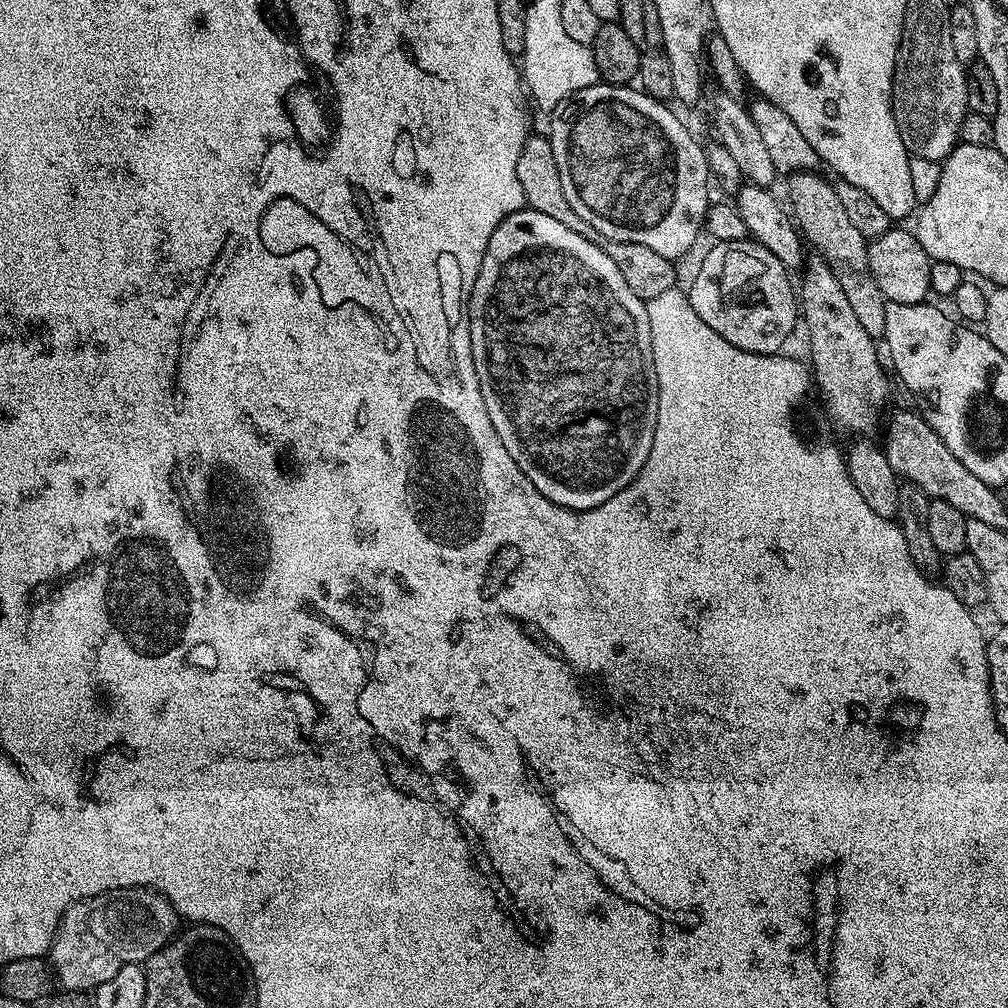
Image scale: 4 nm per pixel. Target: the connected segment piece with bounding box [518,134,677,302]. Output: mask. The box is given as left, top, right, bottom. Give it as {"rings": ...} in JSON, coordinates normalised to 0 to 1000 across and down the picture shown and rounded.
{"rings":[[[525,134],[518,145],[518,153],[514,153],[514,181],[518,181],[518,192],[523,205],[551,216],[553,220],[558,220],[558,224],[569,228],[569,232],[577,232],[577,236],[589,240],[589,244],[593,244],[593,248],[602,252],[605,260],[609,260],[609,264],[617,268],[617,276],[621,276],[621,284],[625,284],[625,288],[629,288],[629,292],[633,292],[635,298],[642,300],[654,294],[660,294],[670,287],[667,285],[671,282],[672,263],[668,259],[657,256],[657,252],[645,248],[645,244],[622,242],[613,240],[609,236],[601,236],[601,232],[589,228],[585,220],[569,212],[569,204],[565,204],[565,200],[562,200],[560,195],[558,181],[554,174],[554,161],[550,157],[548,141],[543,134]]]}

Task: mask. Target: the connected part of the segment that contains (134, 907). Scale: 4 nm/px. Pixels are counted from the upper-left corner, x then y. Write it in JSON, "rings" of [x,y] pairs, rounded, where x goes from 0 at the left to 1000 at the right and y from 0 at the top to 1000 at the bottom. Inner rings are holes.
{"rings":[[[118,881],[78,893],[63,904],[52,931],[50,959],[55,975],[69,984],[99,980],[101,974],[109,974],[121,958],[142,957],[148,952],[176,928],[175,916],[175,902],[149,881]]]}

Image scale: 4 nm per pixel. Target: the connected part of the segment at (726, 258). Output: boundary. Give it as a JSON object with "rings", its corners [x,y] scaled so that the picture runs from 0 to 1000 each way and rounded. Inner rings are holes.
{"rings":[[[745,236],[715,238],[705,244],[687,283],[681,287],[688,312],[692,312],[708,331],[732,343],[732,347],[761,353],[773,350],[782,333],[778,317],[792,313],[792,290],[782,279],[783,271],[777,260]]]}

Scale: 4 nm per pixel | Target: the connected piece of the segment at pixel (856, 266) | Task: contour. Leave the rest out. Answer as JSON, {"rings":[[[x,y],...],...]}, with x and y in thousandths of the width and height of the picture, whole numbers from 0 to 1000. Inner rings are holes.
{"rings":[[[813,170],[808,171],[788,171],[781,176],[782,179],[782,198],[781,205],[784,207],[784,213],[791,226],[794,227],[797,237],[807,242],[809,249],[823,264],[827,276],[831,276],[835,289],[838,290],[840,298],[843,300],[847,313],[851,315],[851,320],[859,331],[867,335],[876,334],[879,327],[879,299],[875,288],[871,288],[871,280],[867,280],[867,272],[863,272],[863,256],[861,255],[862,239],[858,238],[855,232],[844,222],[843,215],[829,191],[828,182],[819,180],[813,176]]]}

